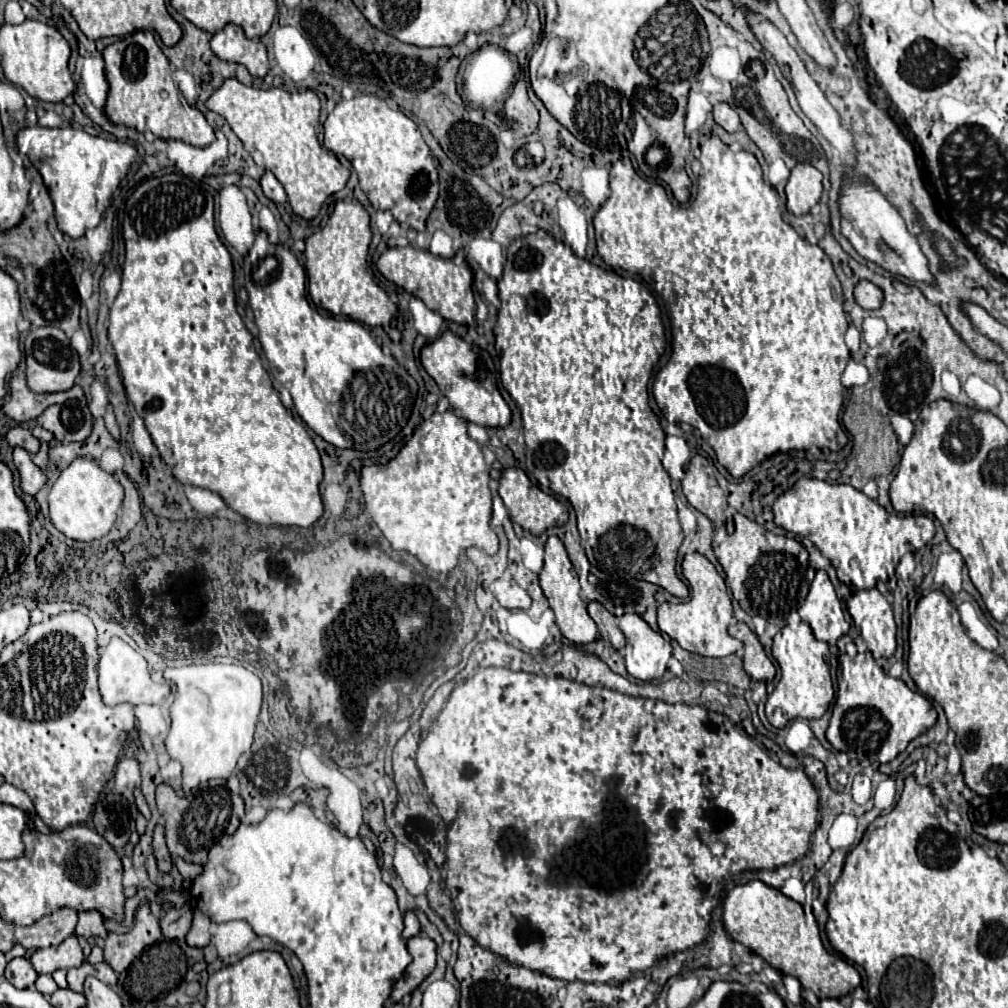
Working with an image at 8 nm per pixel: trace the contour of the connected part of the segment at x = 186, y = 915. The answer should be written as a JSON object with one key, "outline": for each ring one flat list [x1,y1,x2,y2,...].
{"outline":[[182,905,180,909,170,909,162,921,162,933,166,939,182,939,186,937,190,925,192,925,192,905]]}

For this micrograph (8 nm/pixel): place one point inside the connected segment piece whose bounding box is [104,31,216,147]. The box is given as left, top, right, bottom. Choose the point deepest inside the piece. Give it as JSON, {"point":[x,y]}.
{"point":[142,95]}

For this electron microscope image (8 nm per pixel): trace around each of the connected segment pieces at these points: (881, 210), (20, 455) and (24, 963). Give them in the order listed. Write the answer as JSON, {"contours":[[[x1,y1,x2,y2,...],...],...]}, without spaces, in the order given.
{"contours":[[[848,183,842,189,840,195,840,225,842,235,850,239,854,249,868,261,874,261,876,265,884,267,890,273,898,273,910,281,922,281,928,285,934,285,934,277,928,269,928,259,922,253,918,241,914,235,908,233,904,219,898,215,898,211,874,189,874,185,854,185]],[[14,449,14,465,20,473,20,489,26,495,36,495,46,483,46,473,32,463,32,457,24,449]],[[18,957,18,959,12,959,12,961,8,963,4,977,6,977,6,981,12,983,14,987,28,989,28,987,34,985,34,981,36,981,38,975,36,975,36,971,32,969,32,965,30,965,28,959,20,959,20,957]]]}

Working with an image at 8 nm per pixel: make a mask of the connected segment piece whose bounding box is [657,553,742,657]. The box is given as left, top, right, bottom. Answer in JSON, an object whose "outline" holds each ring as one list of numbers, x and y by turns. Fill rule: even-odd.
{"outline":[[688,553,682,561,682,575,688,581,690,597,680,603,664,602,658,606,657,623,660,631,676,639,682,649,704,657,726,657,732,653,742,653,742,643,728,635,728,623,734,611,726,583,716,567,702,553]]}

